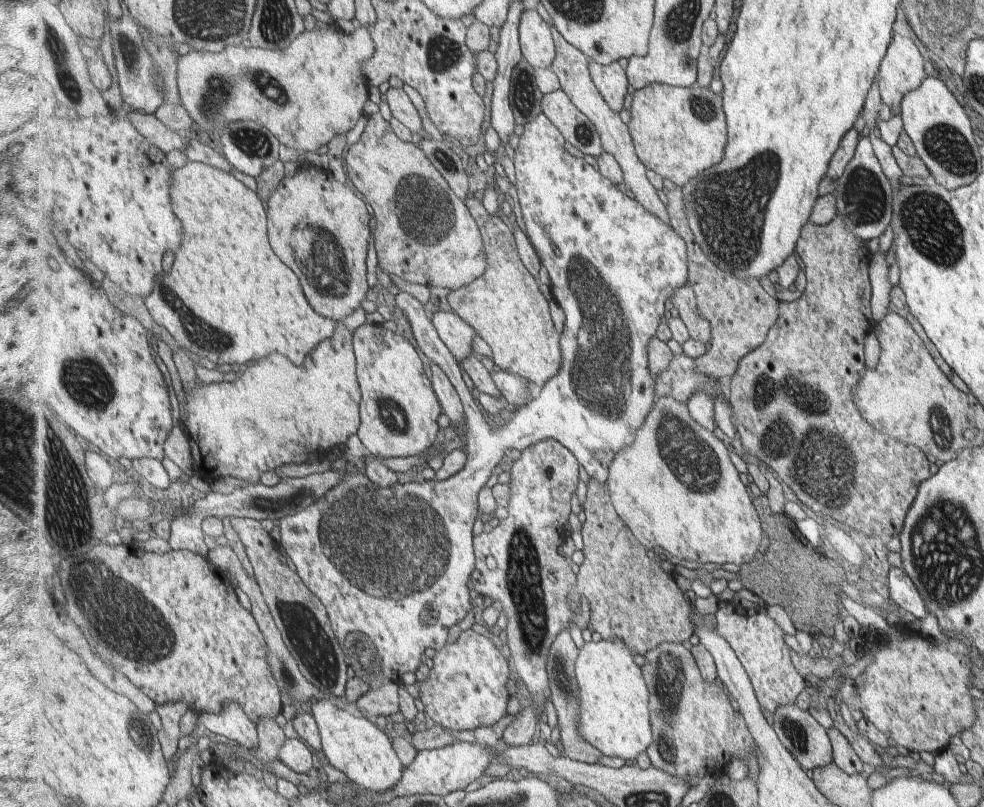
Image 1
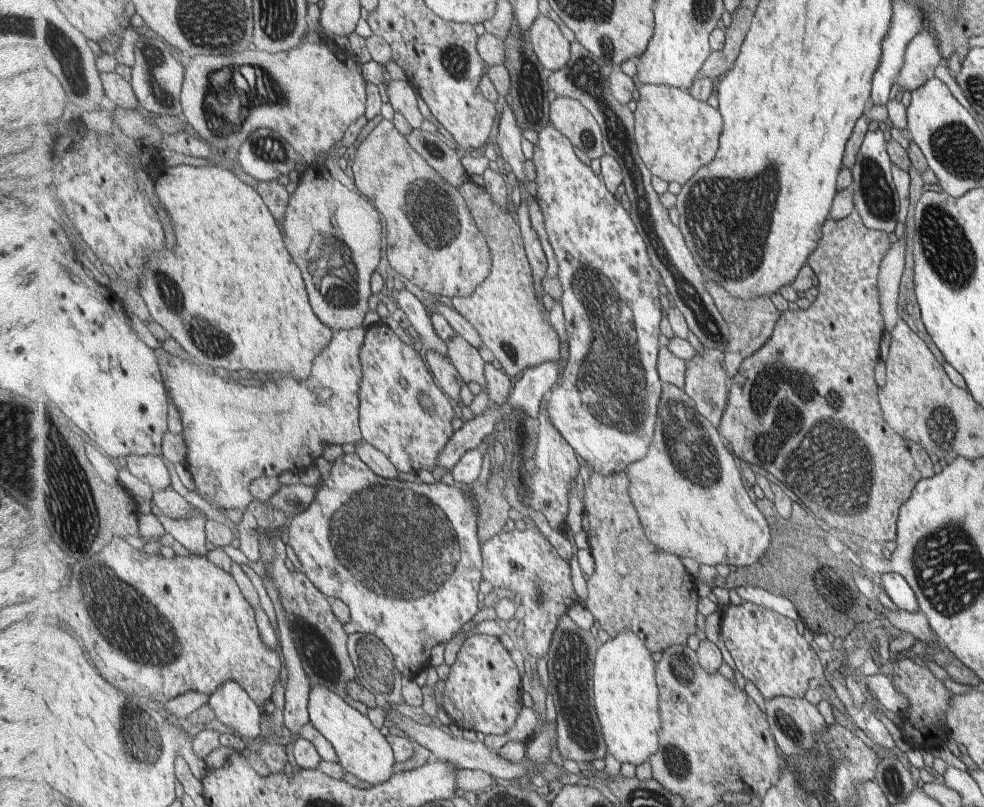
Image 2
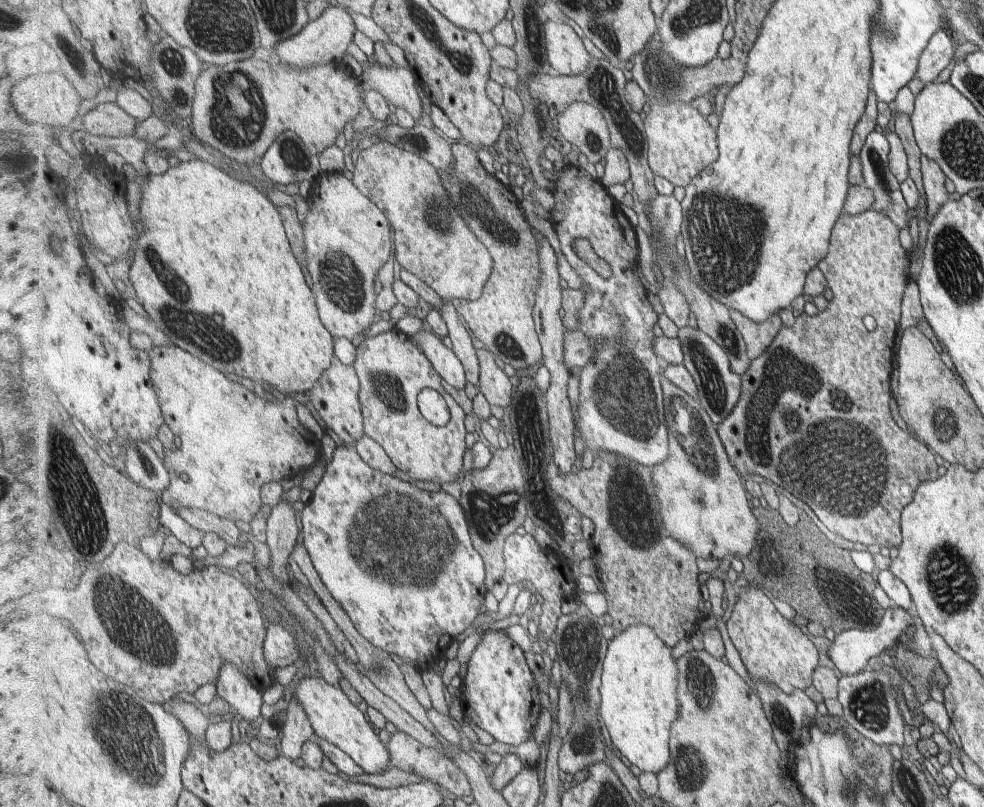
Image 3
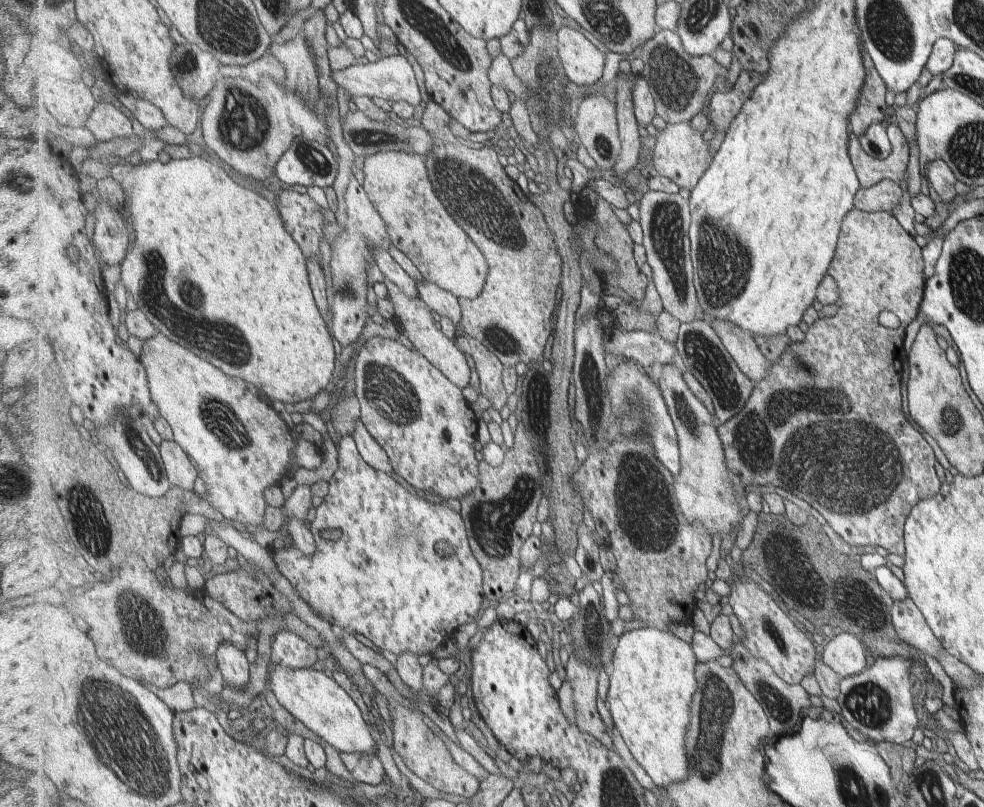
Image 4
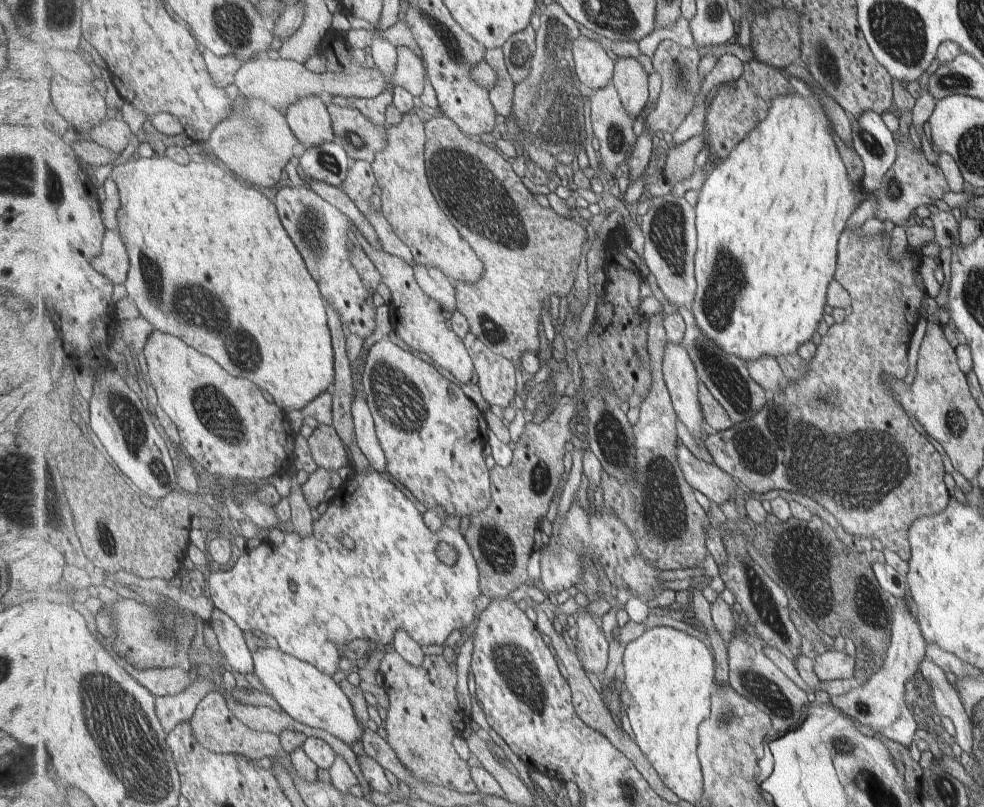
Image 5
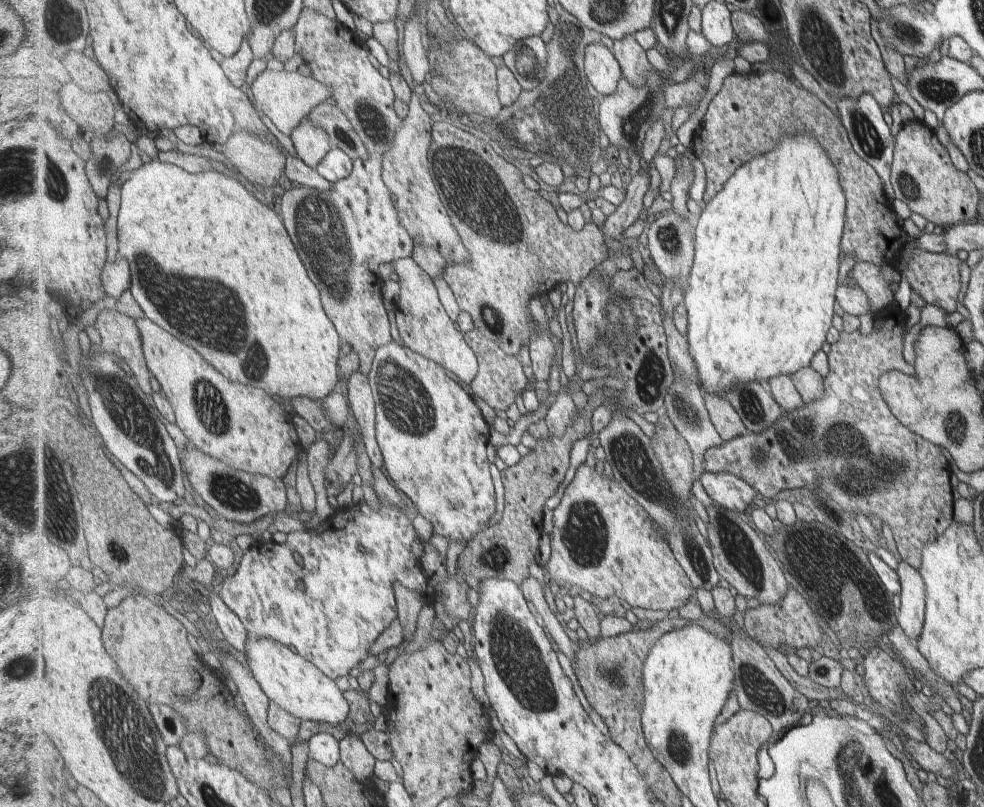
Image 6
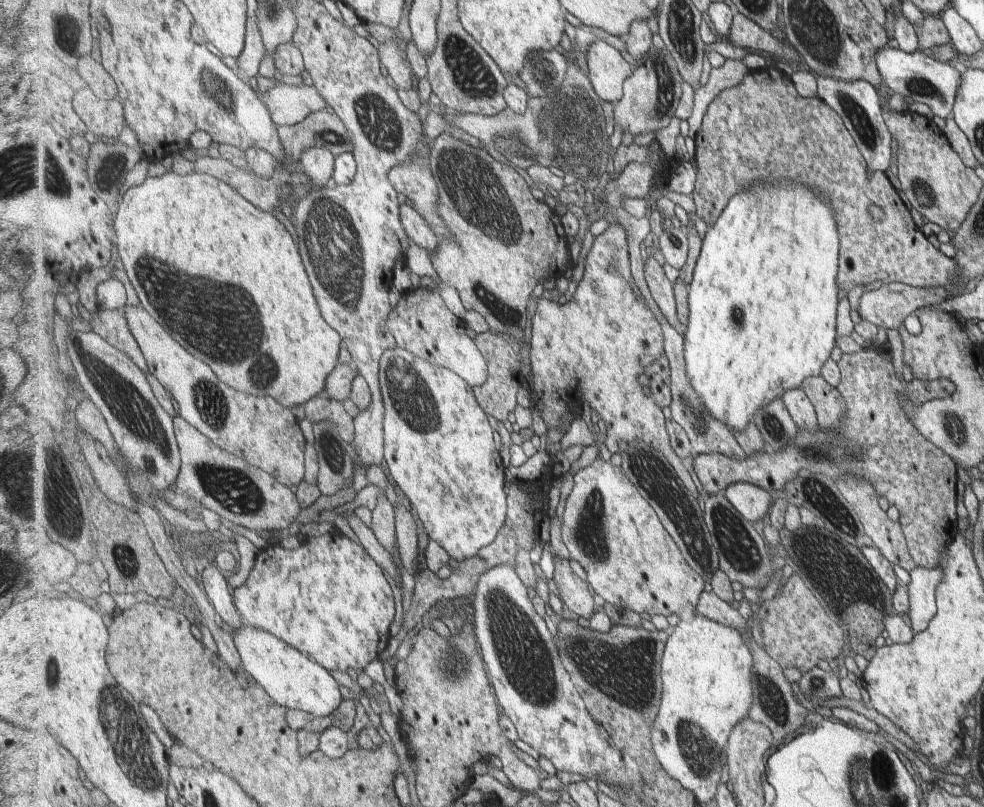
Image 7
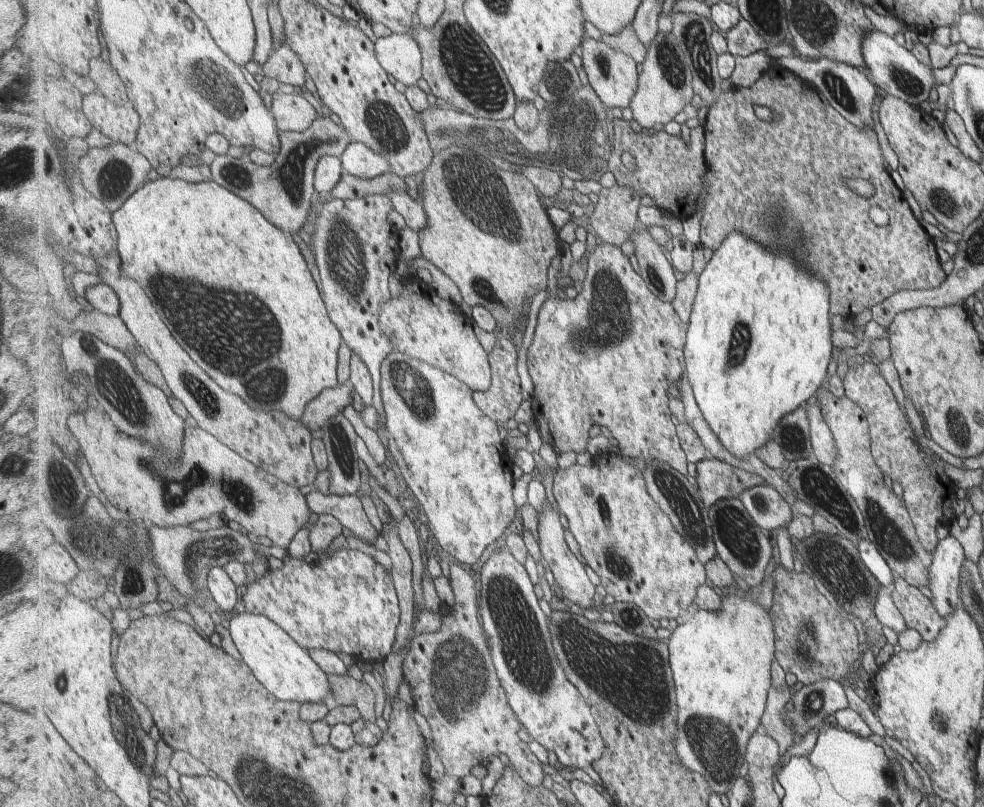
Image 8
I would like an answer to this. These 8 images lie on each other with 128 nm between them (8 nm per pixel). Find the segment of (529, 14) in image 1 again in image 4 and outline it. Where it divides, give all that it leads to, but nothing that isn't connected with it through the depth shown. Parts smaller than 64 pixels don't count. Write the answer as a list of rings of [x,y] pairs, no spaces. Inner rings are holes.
[[[561,26],[557,33],[555,44],[557,48],[556,56],[559,55],[561,65],[559,66],[560,74],[564,79],[570,80],[577,85],[587,86],[595,85],[603,76],[603,68],[605,68],[605,56],[593,42],[589,42],[585,38],[585,34],[581,34],[575,28],[569,26]]]

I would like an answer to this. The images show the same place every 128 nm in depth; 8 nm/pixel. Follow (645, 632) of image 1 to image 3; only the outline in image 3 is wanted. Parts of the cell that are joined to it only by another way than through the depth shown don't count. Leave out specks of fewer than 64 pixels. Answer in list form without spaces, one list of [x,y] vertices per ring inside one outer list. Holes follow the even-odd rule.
[[[608,453],[596,456],[590,468],[582,467],[577,473],[561,473],[555,463],[544,465],[542,478],[547,490],[565,496],[581,516],[593,523],[593,533],[589,539],[592,558],[600,575],[596,581],[608,602],[607,613],[612,619],[615,634],[622,633],[631,625],[651,626],[661,635],[667,646],[677,646],[699,628],[697,616],[701,606],[701,578],[697,568],[699,556],[685,544],[671,537],[663,525],[658,510],[657,492],[653,484],[653,467],[627,458],[623,454]]]

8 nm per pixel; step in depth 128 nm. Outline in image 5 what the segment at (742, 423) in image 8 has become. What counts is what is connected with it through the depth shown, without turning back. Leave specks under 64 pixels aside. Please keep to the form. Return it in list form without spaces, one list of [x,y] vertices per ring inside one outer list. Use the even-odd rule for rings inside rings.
[[[790,78],[793,91],[787,96],[775,97],[771,102],[769,116],[759,122],[759,126],[735,148],[727,160],[715,163],[710,168],[702,187],[699,190],[698,202],[696,204],[696,226],[698,230],[698,249],[695,254],[695,272],[698,282],[698,291],[693,300],[690,311],[697,318],[697,326],[705,332],[709,342],[727,354],[739,356],[743,362],[751,362],[757,358],[781,358],[789,354],[797,354],[797,348],[801,344],[811,341],[811,336],[817,332],[817,323],[823,321],[825,305],[828,304],[827,296],[830,284],[836,279],[838,269],[838,248],[843,232],[847,228],[847,222],[855,214],[855,208],[863,200],[867,200],[871,193],[863,186],[855,184],[850,177],[850,170],[839,152],[838,142],[835,142],[834,128],[831,119],[827,116],[821,96],[815,88],[811,88],[801,78]]]

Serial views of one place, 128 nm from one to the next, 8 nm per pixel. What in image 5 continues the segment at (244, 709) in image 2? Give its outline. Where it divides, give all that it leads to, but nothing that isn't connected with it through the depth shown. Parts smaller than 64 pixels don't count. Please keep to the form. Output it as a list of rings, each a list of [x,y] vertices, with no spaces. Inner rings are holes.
[[[214,608],[210,624],[220,645],[221,666],[250,675],[254,672],[254,658],[243,638],[243,629],[229,614]]]

